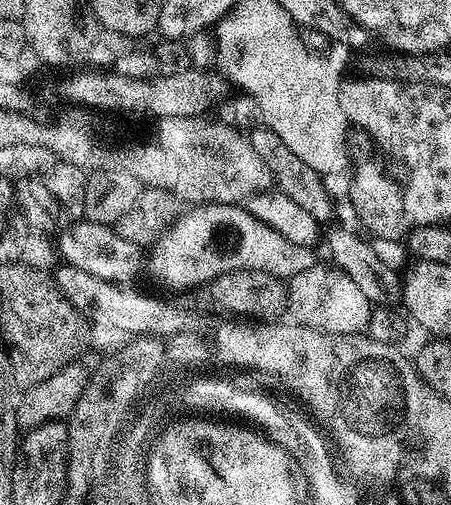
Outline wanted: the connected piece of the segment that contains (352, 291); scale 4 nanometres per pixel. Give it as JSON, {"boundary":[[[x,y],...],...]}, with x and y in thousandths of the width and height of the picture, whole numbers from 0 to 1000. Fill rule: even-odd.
{"boundary":[[[703,519],[685,535],[667,535],[667,543],[643,549],[634,556],[632,576],[636,582],[636,618],[641,626],[647,626],[643,632],[652,640],[678,650],[692,650],[705,657],[727,657],[741,665],[774,667],[803,659],[814,648],[827,604],[823,596],[809,590],[809,582],[800,582],[800,574],[792,568],[792,558],[783,558],[783,550],[774,550],[774,543],[765,543],[747,529]]]}

